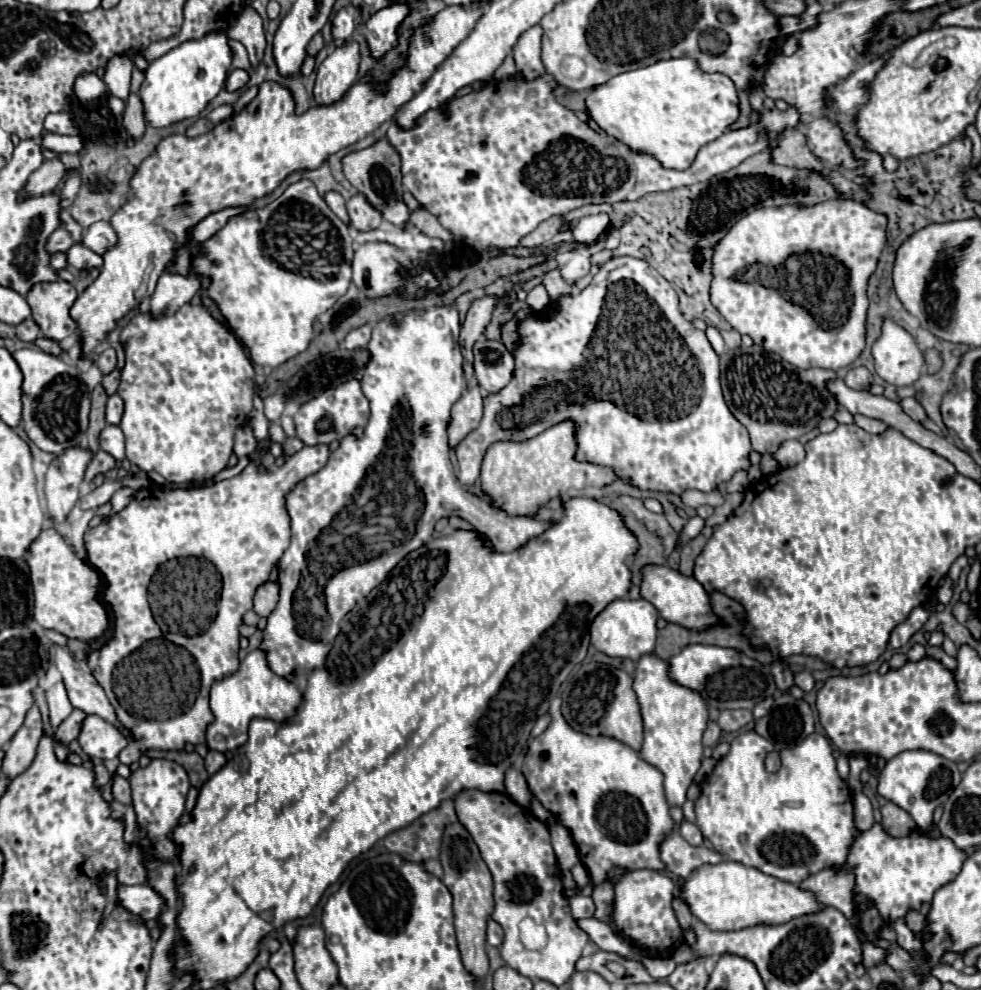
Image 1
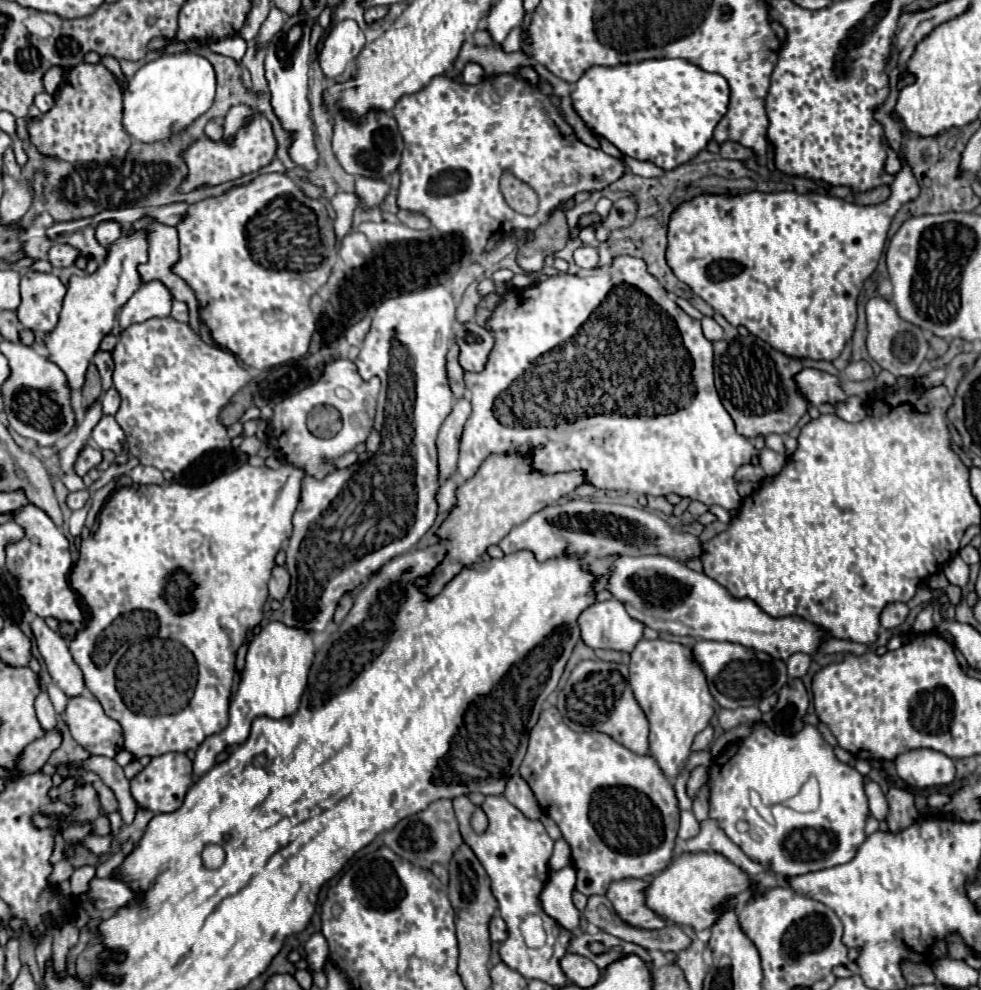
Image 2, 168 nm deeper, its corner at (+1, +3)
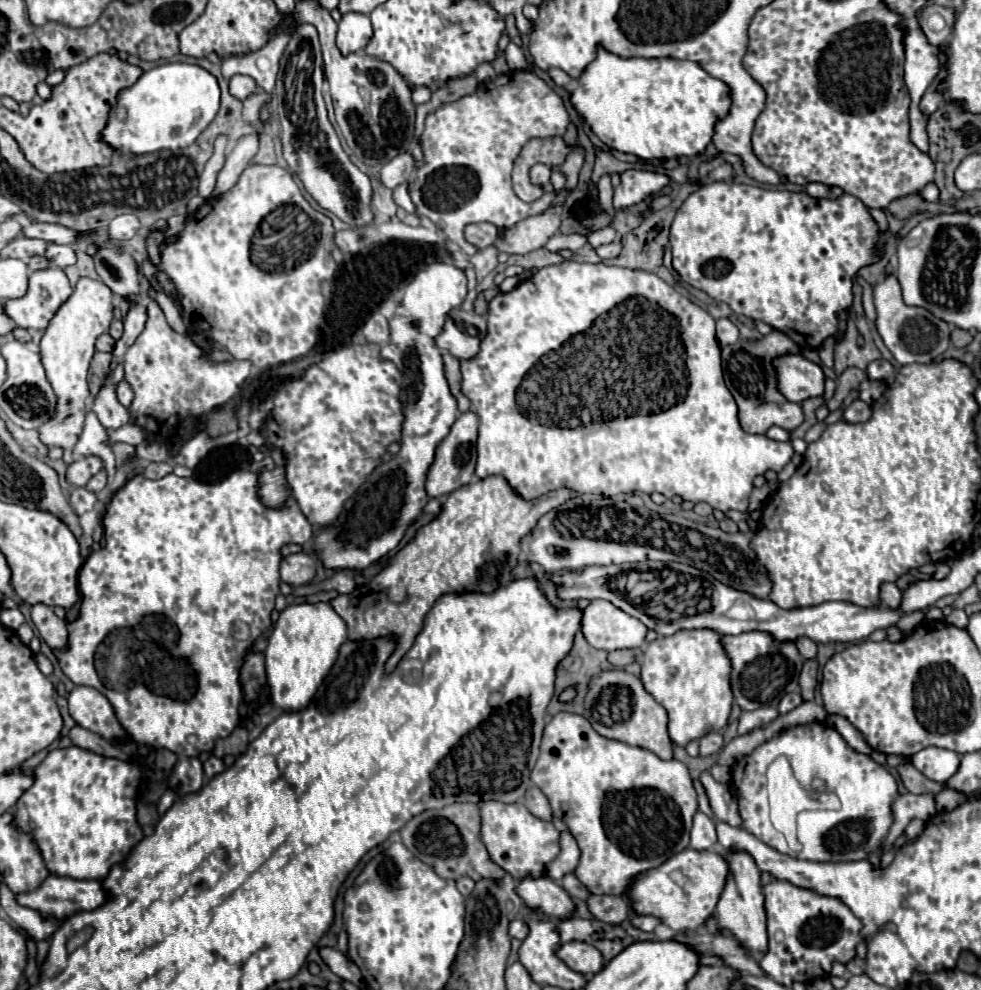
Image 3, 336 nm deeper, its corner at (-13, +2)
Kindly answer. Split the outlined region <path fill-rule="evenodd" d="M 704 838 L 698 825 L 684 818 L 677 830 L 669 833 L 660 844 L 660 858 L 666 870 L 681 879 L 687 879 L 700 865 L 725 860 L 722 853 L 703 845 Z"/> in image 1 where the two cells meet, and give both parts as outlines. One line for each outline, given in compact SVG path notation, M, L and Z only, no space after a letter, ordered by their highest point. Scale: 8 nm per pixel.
M686 818L680 822L680 826L677 828L682 838L685 839L686 842L690 843L690 845L698 846L702 845L704 842L704 836L695 823L687 821Z
M678 830L672 831L660 844L660 858L666 870L681 879L687 879L694 869L704 864L715 864L725 860L724 855L703 844L694 846L686 842Z

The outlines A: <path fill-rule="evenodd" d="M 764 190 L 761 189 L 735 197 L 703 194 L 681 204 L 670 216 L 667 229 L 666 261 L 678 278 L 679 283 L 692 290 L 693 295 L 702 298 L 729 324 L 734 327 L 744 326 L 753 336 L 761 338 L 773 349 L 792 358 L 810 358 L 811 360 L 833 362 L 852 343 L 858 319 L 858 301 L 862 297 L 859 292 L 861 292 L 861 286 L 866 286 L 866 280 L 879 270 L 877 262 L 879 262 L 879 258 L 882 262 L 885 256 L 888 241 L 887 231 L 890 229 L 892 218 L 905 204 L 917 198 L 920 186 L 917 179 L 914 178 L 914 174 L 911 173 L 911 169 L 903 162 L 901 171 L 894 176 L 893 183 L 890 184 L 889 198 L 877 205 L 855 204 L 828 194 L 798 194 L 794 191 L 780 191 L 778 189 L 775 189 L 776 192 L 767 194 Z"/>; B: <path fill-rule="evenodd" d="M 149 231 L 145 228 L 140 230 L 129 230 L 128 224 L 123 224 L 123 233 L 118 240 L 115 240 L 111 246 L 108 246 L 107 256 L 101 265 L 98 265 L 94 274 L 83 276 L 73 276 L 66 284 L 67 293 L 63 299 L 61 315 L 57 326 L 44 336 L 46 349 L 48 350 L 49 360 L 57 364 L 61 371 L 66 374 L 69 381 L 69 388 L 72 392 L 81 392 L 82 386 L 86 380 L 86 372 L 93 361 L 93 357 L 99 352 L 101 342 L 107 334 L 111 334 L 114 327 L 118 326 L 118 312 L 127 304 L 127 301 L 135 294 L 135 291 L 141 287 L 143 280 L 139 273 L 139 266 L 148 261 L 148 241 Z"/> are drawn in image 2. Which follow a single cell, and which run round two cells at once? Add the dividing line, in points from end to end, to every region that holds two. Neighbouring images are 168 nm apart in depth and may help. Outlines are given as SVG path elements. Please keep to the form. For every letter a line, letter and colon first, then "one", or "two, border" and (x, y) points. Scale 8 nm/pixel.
A: one
B: one

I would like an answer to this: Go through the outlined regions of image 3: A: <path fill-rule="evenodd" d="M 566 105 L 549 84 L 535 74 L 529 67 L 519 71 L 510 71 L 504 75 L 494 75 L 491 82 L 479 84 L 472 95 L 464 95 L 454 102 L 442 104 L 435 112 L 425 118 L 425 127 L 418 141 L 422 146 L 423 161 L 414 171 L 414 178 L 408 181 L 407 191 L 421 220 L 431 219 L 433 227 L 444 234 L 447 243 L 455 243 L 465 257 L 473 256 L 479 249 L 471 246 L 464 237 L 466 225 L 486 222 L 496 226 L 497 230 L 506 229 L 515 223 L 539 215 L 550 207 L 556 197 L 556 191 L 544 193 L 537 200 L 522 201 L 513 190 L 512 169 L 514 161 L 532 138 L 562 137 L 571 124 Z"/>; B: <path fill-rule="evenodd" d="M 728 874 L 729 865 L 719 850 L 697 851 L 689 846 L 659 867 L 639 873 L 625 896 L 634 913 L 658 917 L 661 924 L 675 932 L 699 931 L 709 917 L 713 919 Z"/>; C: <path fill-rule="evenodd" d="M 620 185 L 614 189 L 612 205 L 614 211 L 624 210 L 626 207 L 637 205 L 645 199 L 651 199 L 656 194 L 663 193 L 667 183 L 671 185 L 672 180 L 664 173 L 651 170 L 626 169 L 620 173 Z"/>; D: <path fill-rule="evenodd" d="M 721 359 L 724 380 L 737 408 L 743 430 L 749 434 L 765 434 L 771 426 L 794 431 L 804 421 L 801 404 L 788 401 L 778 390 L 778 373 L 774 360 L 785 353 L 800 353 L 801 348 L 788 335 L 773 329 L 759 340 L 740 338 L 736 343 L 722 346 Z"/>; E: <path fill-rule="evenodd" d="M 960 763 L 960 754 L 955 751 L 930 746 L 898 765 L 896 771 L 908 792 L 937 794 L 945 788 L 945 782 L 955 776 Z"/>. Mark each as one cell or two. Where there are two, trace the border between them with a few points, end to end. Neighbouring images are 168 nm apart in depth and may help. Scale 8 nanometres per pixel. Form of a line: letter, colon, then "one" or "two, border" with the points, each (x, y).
A: one
B: one
C: one
D: one
E: two, border (909, 759), (925, 776), (943, 784)

